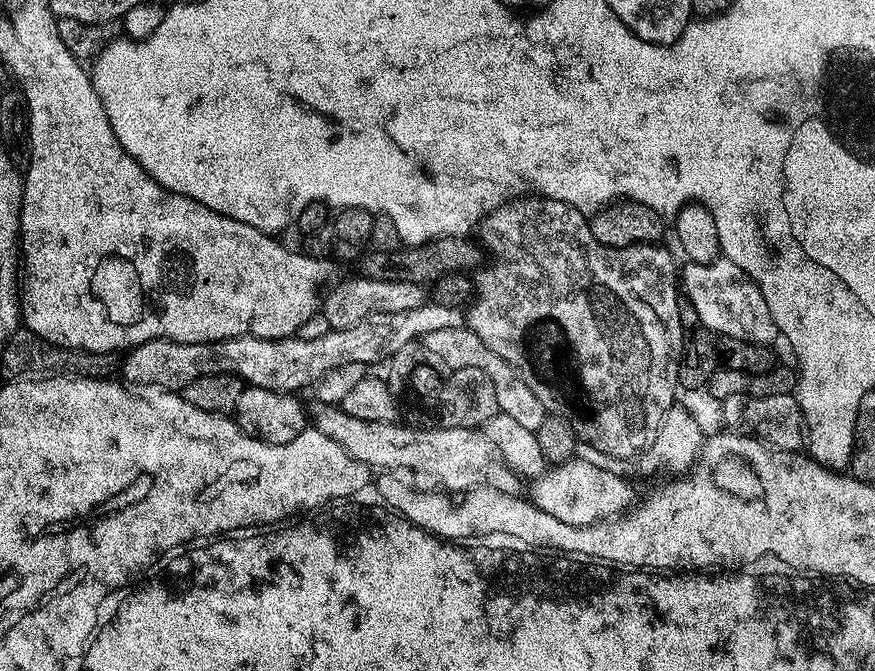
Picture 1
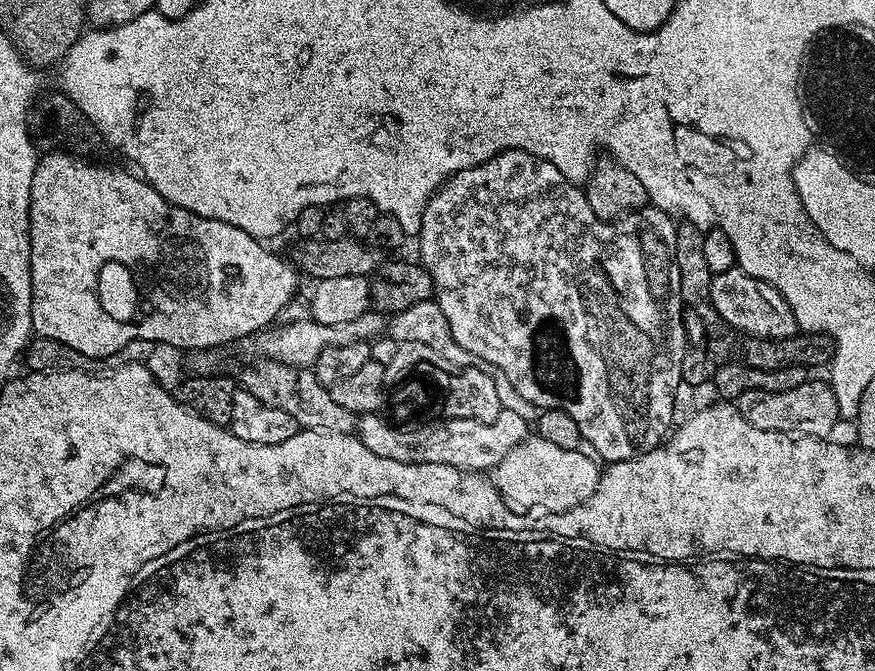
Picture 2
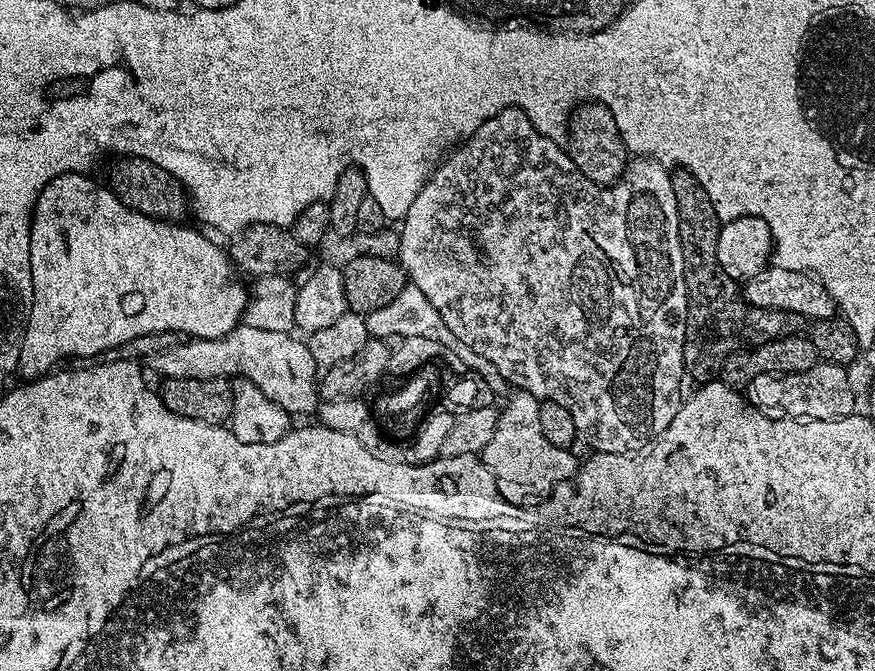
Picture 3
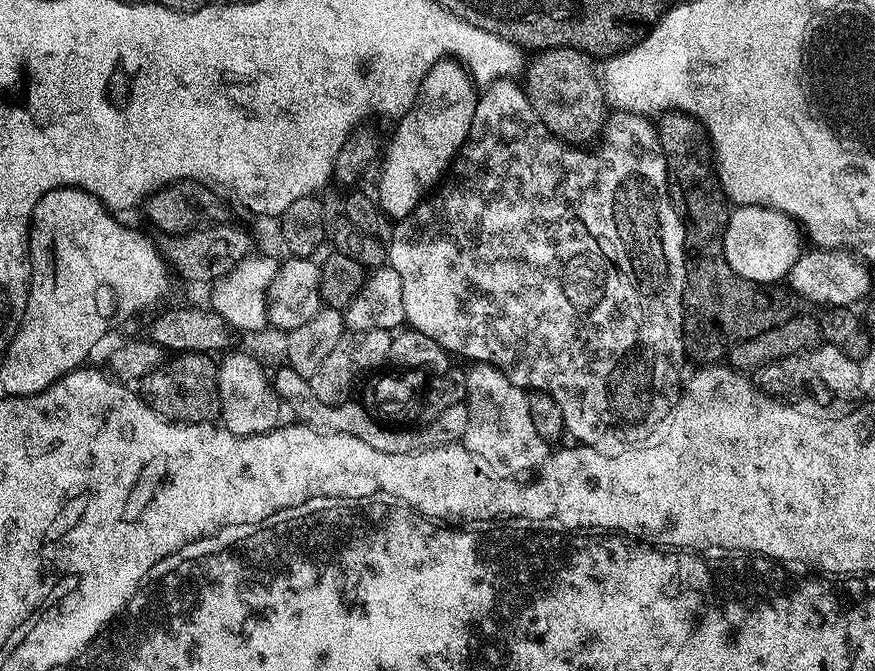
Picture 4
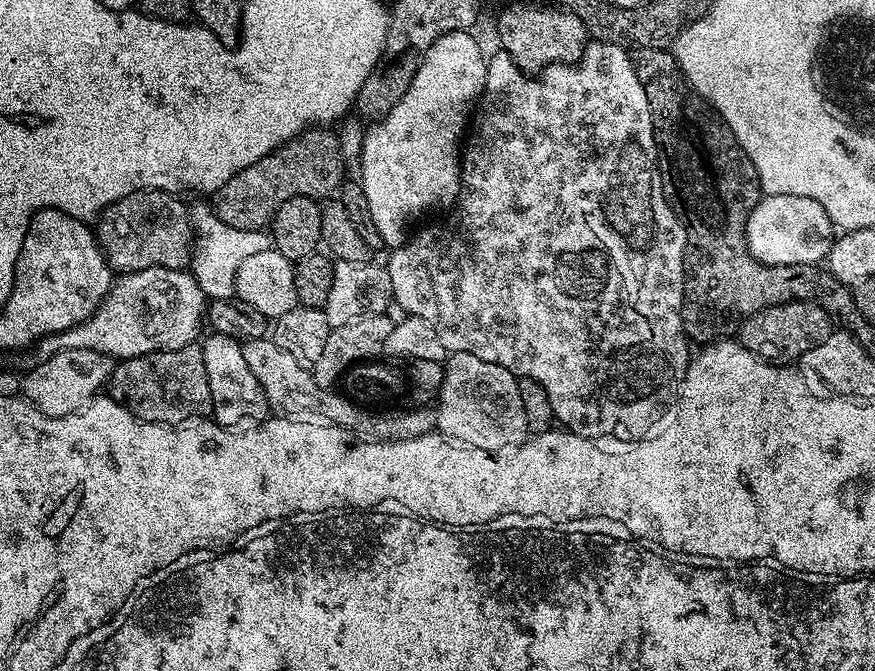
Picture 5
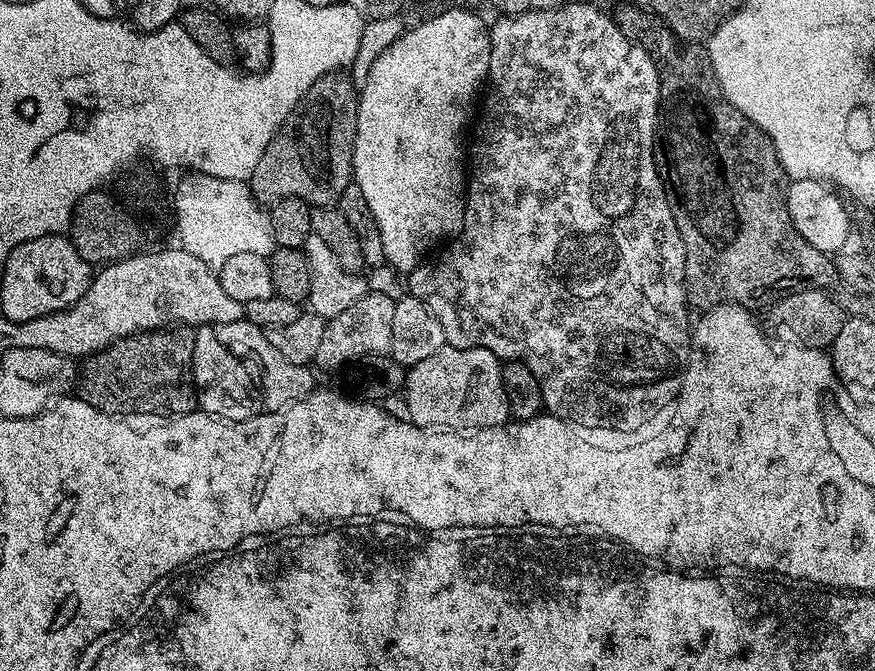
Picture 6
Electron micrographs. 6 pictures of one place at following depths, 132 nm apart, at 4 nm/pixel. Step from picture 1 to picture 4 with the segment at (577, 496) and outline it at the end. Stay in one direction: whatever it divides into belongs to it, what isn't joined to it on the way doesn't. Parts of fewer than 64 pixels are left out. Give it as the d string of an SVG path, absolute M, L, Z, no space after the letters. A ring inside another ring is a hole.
M479 362L471 365L472 369L466 372L466 403L468 406L468 421L466 422L466 432L462 441L463 447L477 461L489 464L493 468L491 471L500 478L520 478L523 472L539 469L541 465L549 459L550 448L549 441L534 430L534 421L530 418L530 402L528 401L528 392L525 389L514 386L506 374L502 374L499 368L493 364L482 364Z

